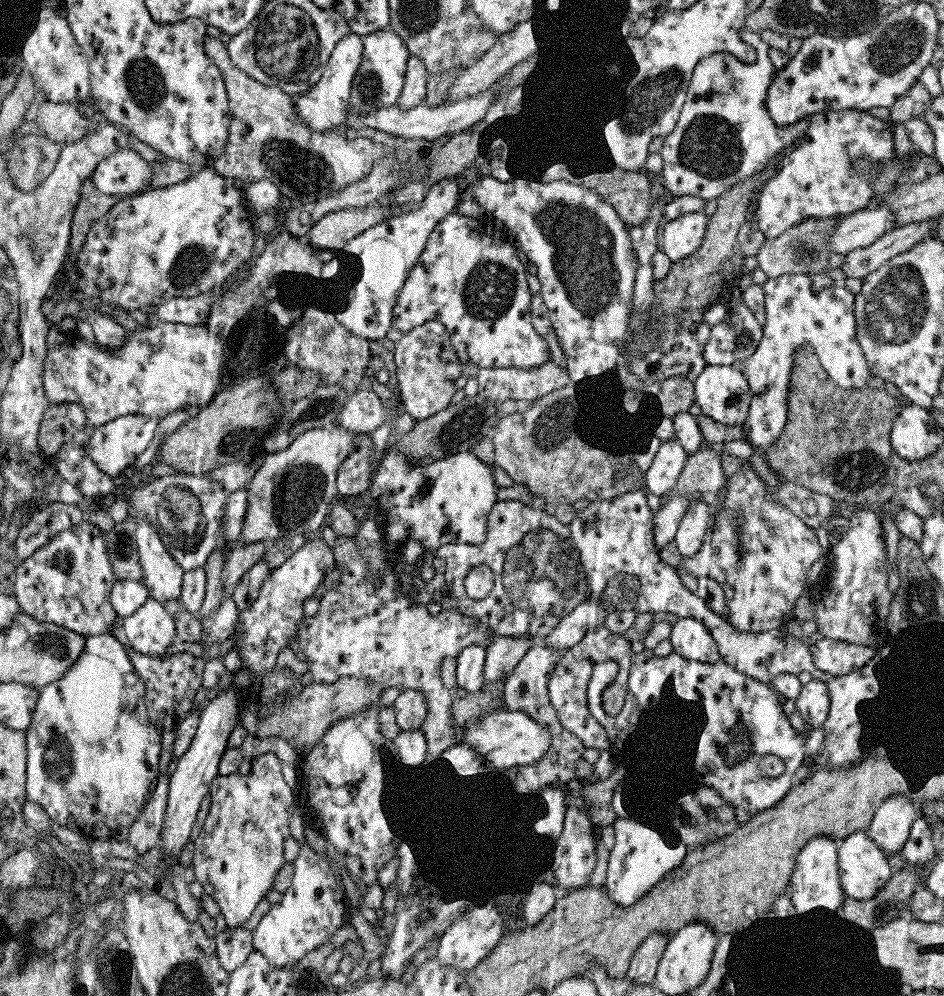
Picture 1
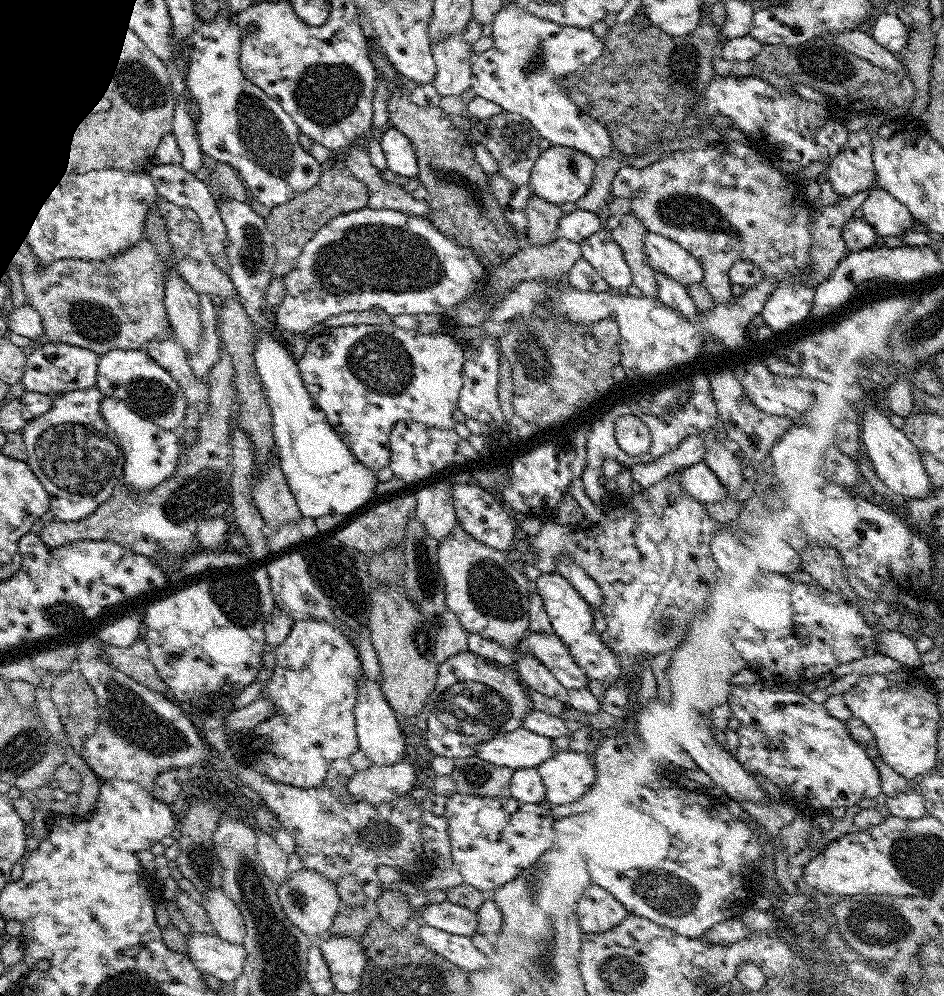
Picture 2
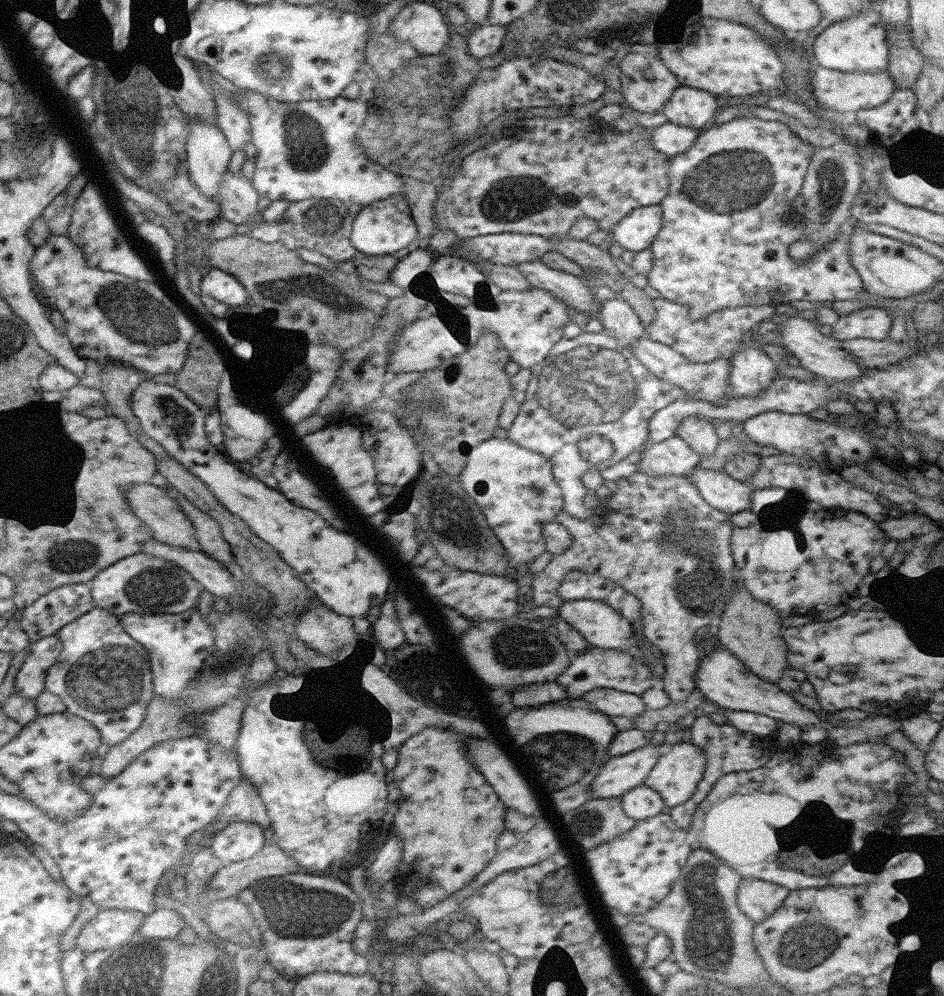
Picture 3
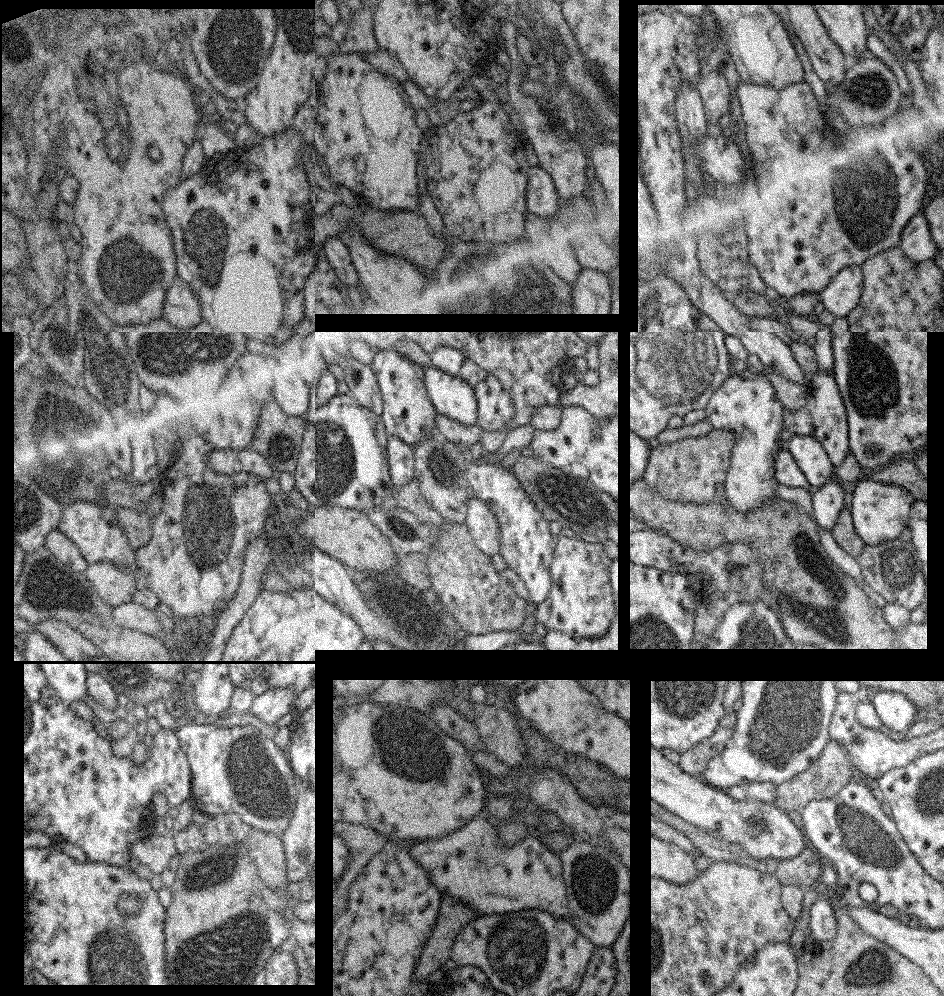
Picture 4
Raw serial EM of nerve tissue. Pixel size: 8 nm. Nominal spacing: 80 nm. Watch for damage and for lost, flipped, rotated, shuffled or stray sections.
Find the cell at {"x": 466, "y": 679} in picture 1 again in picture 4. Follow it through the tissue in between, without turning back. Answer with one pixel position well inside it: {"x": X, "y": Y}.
{"x": 591, "y": 291}

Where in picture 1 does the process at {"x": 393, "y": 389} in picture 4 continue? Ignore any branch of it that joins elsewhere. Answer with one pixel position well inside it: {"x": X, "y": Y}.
{"x": 246, "y": 591}

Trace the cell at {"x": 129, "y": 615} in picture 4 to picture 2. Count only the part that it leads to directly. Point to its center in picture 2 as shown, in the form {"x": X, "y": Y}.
{"x": 274, "y": 859}

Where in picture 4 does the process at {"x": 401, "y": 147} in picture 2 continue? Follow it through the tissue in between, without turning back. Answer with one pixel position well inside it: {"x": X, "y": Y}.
{"x": 896, "y": 711}

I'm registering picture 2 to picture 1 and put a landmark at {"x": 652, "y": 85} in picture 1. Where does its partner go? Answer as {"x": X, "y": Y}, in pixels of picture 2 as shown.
{"x": 246, "y": 126}

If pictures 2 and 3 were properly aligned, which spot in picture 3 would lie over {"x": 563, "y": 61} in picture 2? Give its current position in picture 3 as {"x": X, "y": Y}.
{"x": 333, "y": 132}

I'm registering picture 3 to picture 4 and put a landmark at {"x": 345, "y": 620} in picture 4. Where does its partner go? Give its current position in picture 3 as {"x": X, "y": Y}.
{"x": 438, "y": 749}

